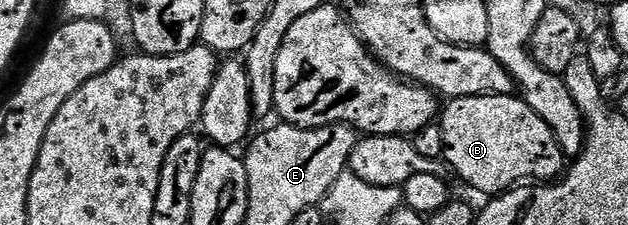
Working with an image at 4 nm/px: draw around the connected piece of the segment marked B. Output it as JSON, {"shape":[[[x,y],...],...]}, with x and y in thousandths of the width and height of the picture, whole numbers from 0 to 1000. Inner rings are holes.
{"shape":[[[772,413],[763,431],[725,431],[702,489],[709,729],[729,764],[736,804],[774,867],[804,858],[846,796],[882,796],[896,764],[898,684],[885,600],[841,476],[830,427]]]}

